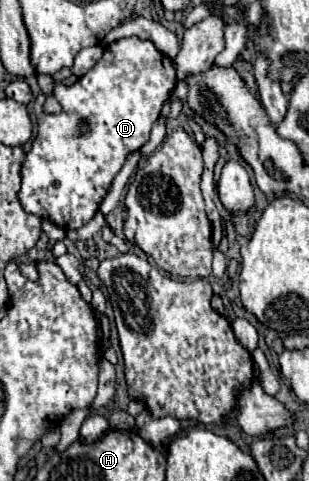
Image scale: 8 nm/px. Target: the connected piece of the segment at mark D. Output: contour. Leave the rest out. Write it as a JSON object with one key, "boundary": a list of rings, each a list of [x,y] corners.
{"boundary":[[[138,36],[120,38],[112,42],[102,58],[82,76],[76,84],[54,86],[54,98],[60,102],[60,114],[44,114],[42,104],[46,100],[44,94],[38,94],[34,100],[34,114],[38,118],[38,134],[32,142],[30,152],[22,162],[22,188],[20,188],[20,204],[26,212],[38,214],[64,230],[82,228],[86,222],[94,218],[104,200],[110,182],[120,172],[122,164],[132,152],[138,152],[148,140],[152,124],[160,118],[160,110],[164,102],[176,88],[174,62],[164,56],[154,42],[140,40]]]}

